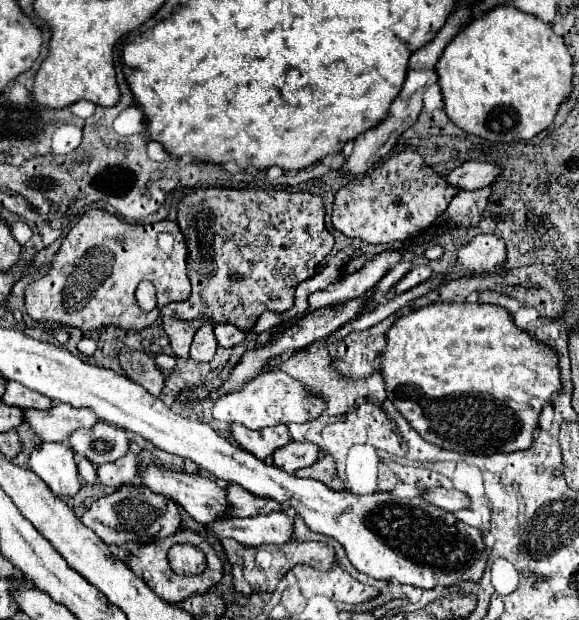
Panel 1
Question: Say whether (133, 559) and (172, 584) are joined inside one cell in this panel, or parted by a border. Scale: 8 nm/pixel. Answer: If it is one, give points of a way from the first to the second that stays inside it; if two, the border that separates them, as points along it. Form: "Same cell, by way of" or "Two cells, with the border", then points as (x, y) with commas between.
Same cell, by way of (160, 577), (171, 588)

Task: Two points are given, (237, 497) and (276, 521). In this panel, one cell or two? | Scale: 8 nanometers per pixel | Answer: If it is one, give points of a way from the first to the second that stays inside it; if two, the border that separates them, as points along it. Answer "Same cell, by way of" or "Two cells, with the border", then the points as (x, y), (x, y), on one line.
Two cells, with the border (229, 517), (247, 518), (259, 516), (260, 514), (270, 514), (270, 512), (283, 511), (285, 509)

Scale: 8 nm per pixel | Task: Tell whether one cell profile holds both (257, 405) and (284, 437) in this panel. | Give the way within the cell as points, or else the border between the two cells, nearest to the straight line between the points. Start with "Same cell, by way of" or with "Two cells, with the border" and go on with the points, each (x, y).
Two cells, with the border (230, 424), (243, 424), (246, 428), (251, 428), (252, 430), (261, 430), (267, 427), (279, 426), (280, 424), (288, 425)

